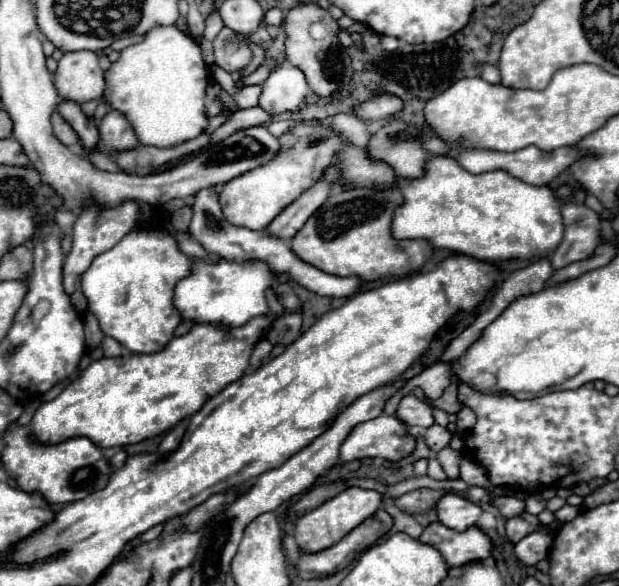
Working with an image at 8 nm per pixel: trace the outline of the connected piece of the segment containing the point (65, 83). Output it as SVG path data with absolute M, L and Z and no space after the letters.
M67 52L59 60L59 68L55 72L55 88L61 98L73 100L77 104L83 104L87 100L99 100L105 88L103 82L103 70L99 66L99 58L95 52Z

